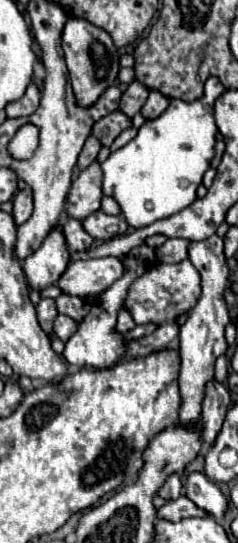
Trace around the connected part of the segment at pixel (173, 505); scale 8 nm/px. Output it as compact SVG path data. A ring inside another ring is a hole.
M181 495L175 501L169 501L165 507L157 511L157 515L169 521L179 521L185 517L207 517L207 513L203 509L197 509L197 505L193 505L193 501L189 501L185 495Z

